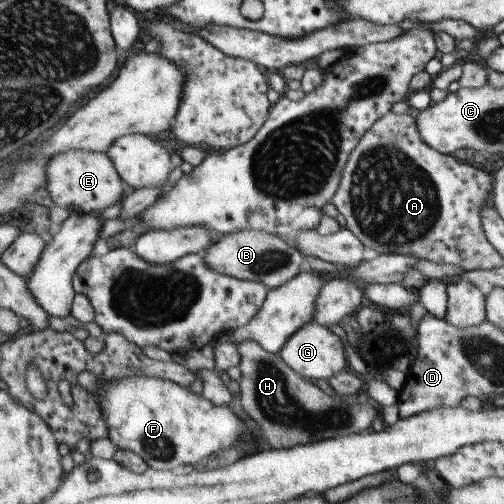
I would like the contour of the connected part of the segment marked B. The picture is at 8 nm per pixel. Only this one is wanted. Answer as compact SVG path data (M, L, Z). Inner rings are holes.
M238 230L221 236L221 239L210 244L204 254L204 262L210 270L242 280L261 282L269 290L296 277L304 259L298 248L288 245L279 236L255 230Z

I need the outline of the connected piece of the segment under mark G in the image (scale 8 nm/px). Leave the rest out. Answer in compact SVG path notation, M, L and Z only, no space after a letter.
M316 322L305 324L297 330L286 341L279 354L294 372L308 380L329 380L335 374L349 369L342 338Z

